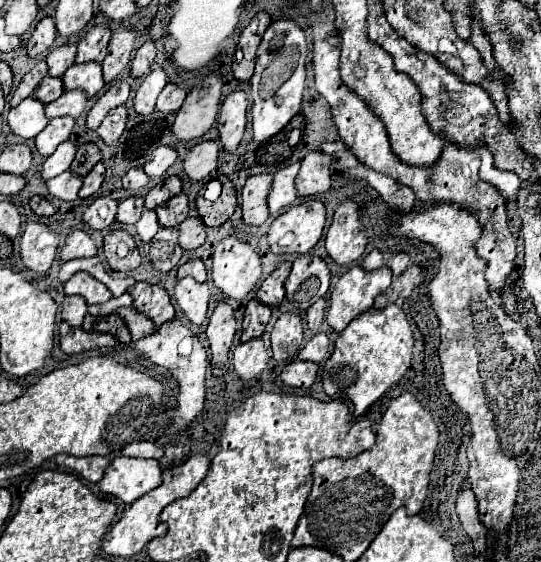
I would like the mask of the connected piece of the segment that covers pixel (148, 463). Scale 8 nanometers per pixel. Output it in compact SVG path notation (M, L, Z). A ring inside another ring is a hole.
M115 457L99 483L101 493L119 497L125 503L133 503L161 483L161 465L155 459Z

